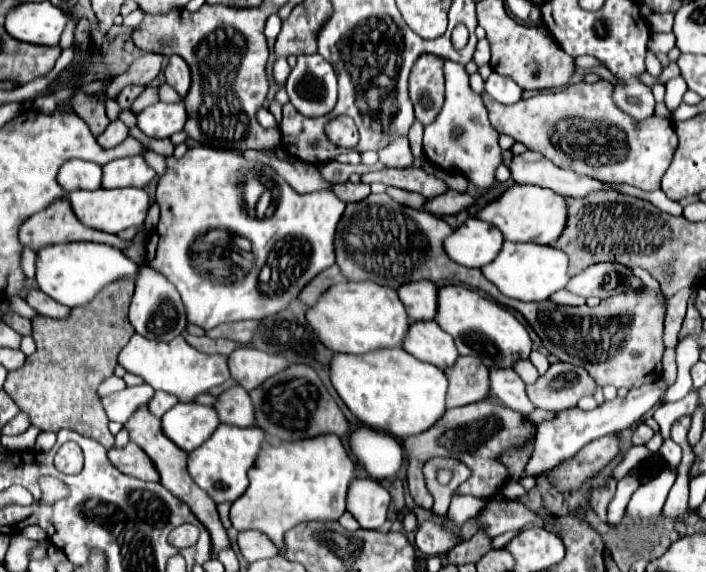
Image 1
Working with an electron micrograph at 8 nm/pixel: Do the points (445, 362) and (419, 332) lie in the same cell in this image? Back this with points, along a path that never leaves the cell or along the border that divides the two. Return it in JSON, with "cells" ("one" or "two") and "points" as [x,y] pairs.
{"cells":"one","points":[[433,347]]}

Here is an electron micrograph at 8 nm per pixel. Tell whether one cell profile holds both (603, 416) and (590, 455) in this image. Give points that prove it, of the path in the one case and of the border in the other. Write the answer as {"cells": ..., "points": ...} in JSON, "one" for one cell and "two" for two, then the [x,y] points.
{"cells":"two","points":[[551,472],[562,461],[571,459],[588,443],[600,437],[614,434]]}

